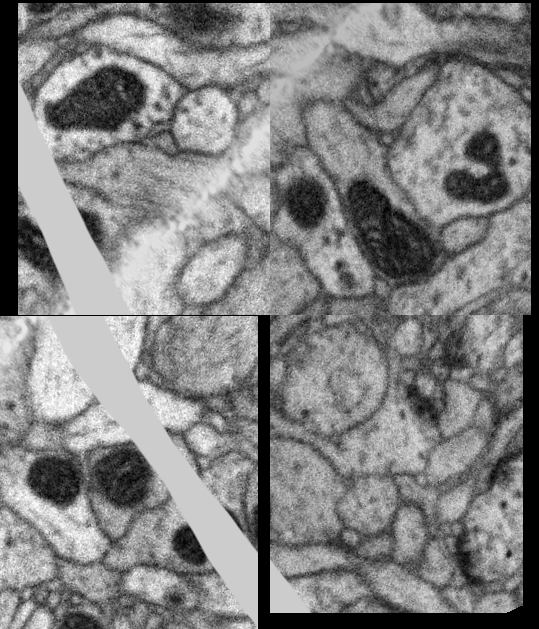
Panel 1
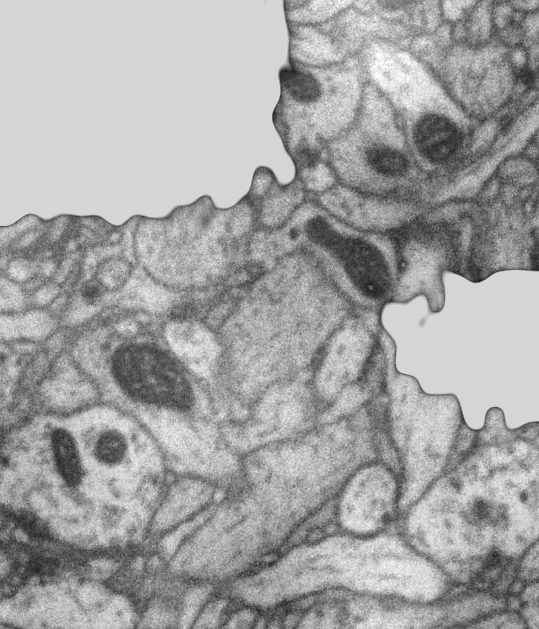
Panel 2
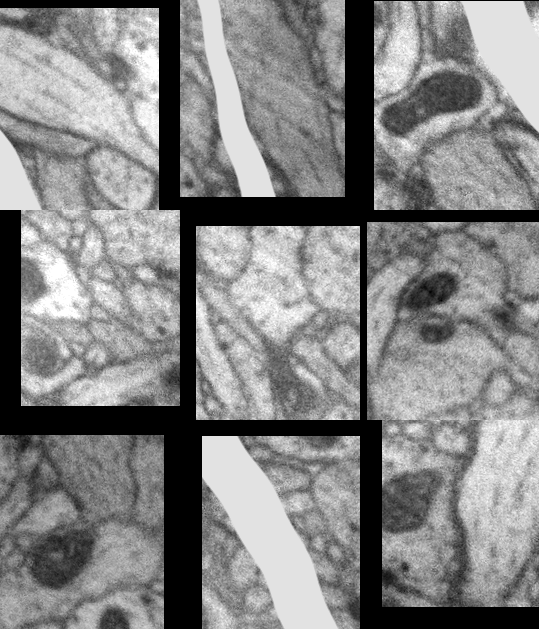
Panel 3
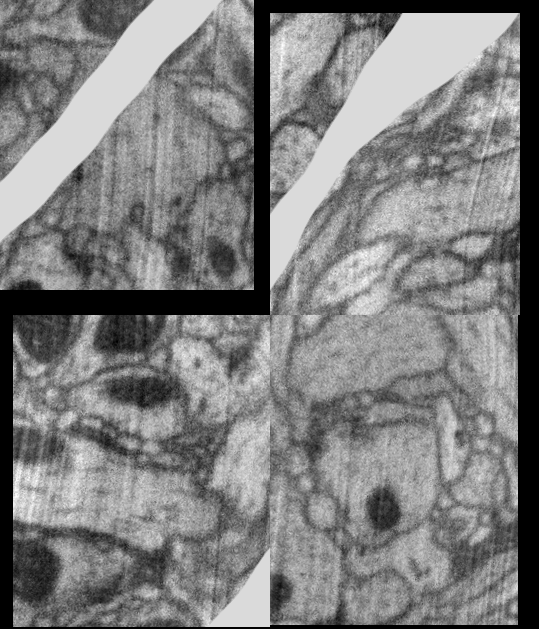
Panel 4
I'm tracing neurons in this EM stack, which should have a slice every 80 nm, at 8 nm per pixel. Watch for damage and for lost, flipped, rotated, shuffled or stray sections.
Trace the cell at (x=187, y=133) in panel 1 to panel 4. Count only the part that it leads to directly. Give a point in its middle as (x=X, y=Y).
(x=293, y=158)

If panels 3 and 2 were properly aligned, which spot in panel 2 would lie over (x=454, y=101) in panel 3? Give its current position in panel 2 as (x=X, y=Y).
(x=361, y=278)

